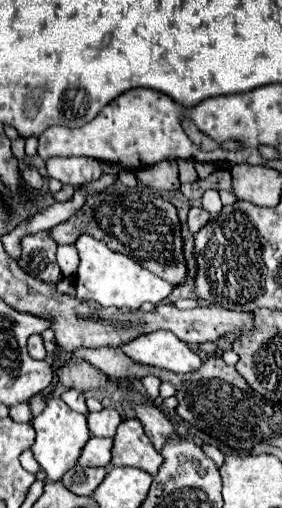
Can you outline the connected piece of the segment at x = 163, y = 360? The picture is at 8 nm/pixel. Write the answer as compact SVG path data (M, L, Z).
M170 331L140 335L124 343L120 349L142 365L154 365L172 373L190 373L202 365L200 355Z

